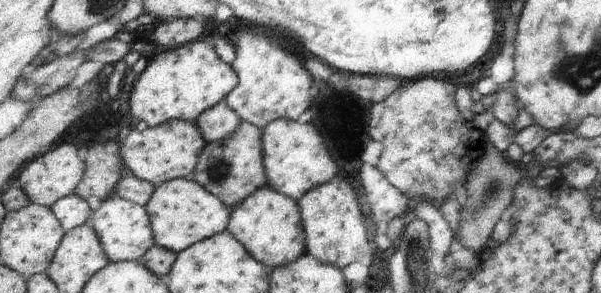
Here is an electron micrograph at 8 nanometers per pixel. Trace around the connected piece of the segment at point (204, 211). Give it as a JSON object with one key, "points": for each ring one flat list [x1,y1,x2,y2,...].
{"points":[[190,177,159,184,145,207,149,210,157,245,176,253,225,232,229,229,230,218,233,216,229,206,221,198]]}

